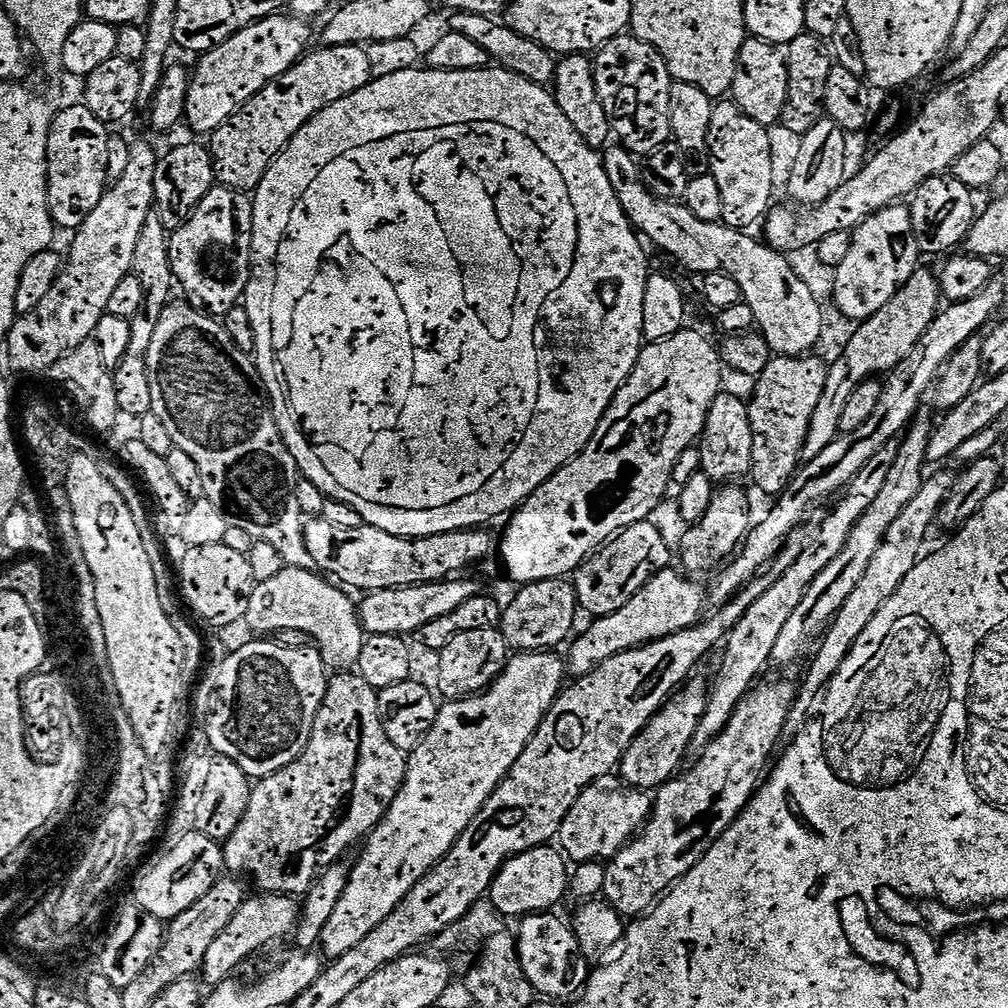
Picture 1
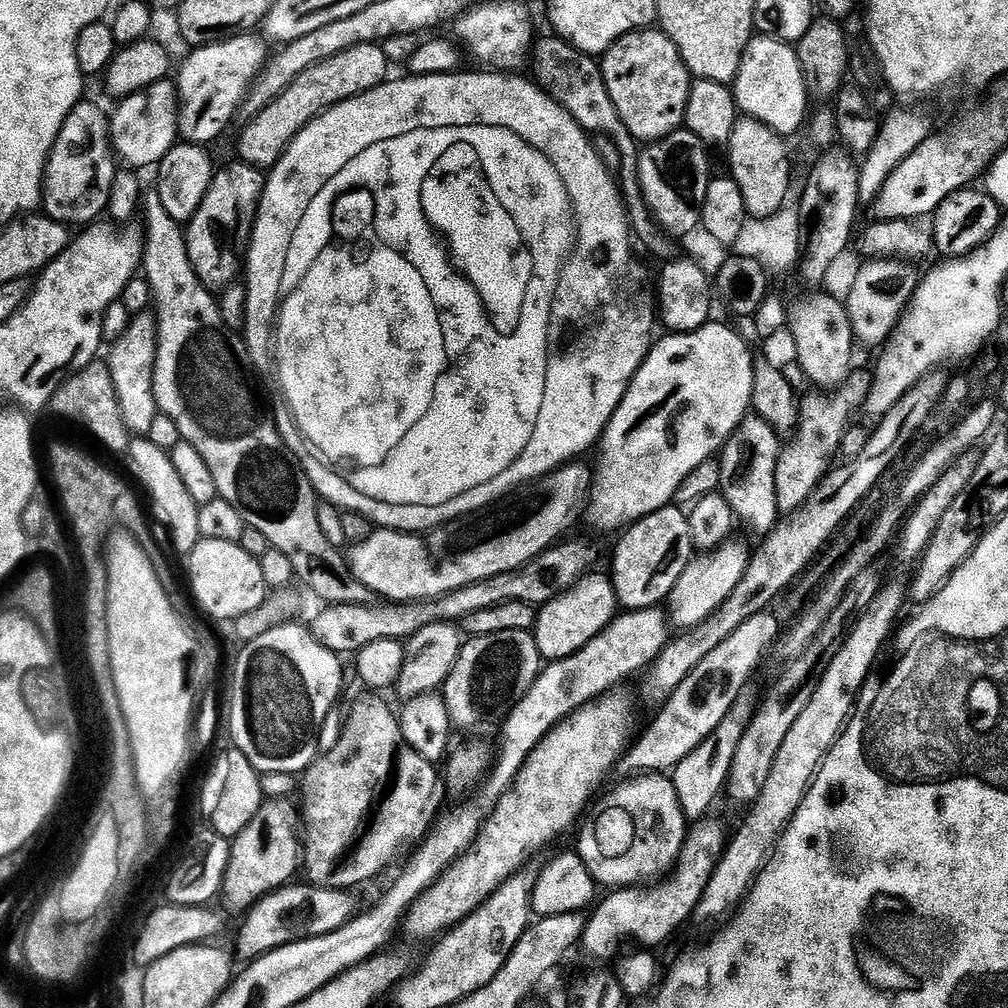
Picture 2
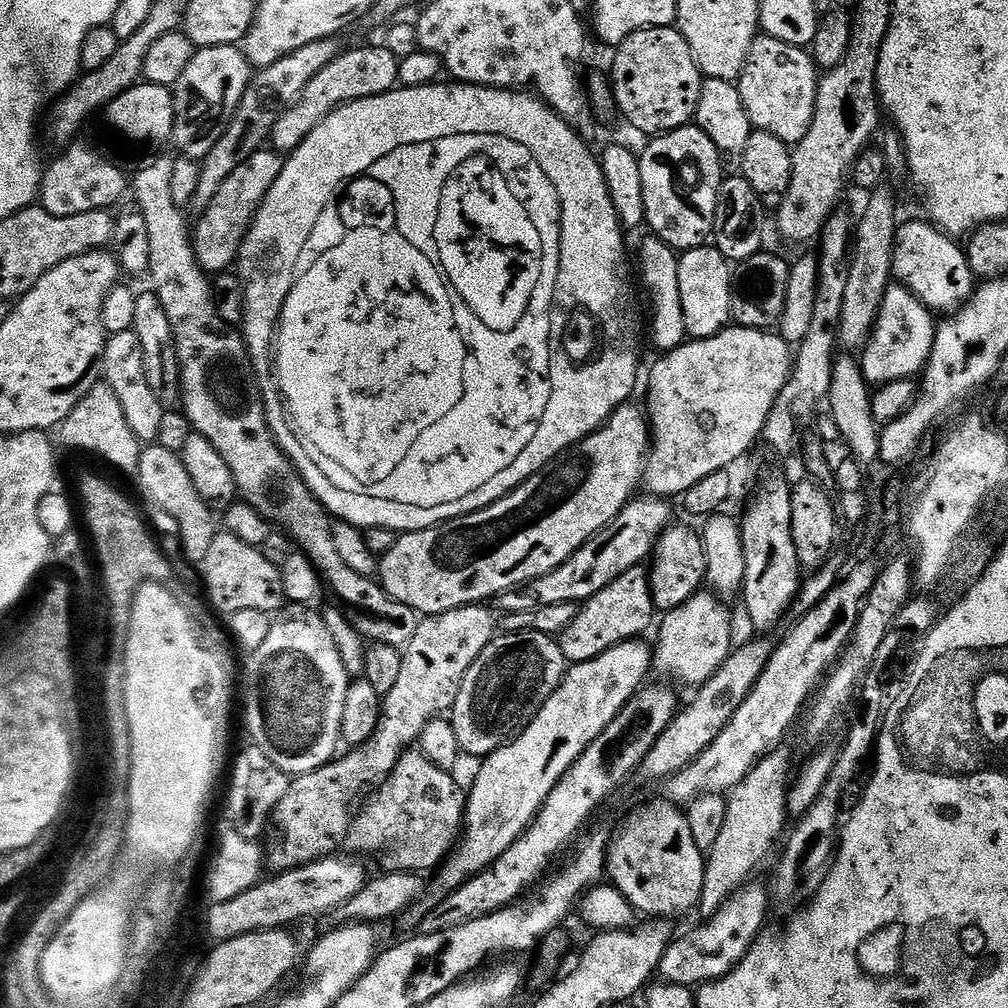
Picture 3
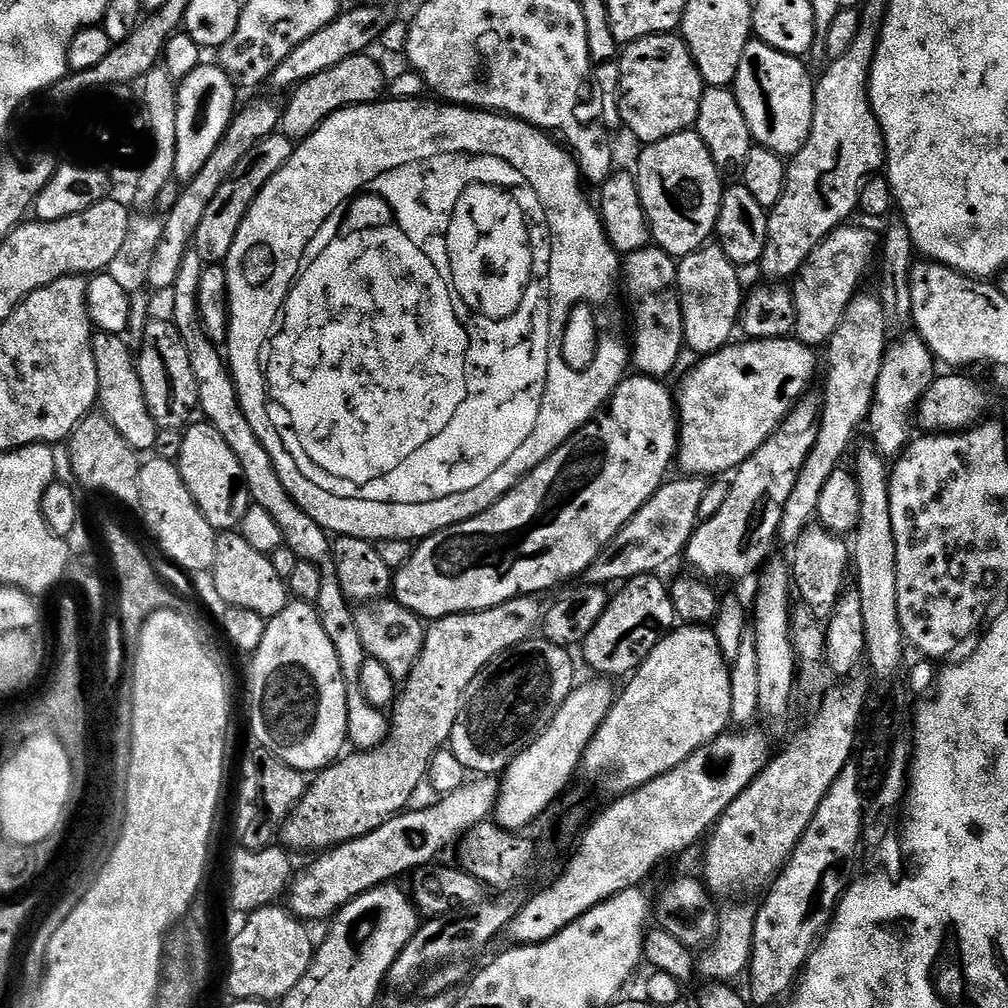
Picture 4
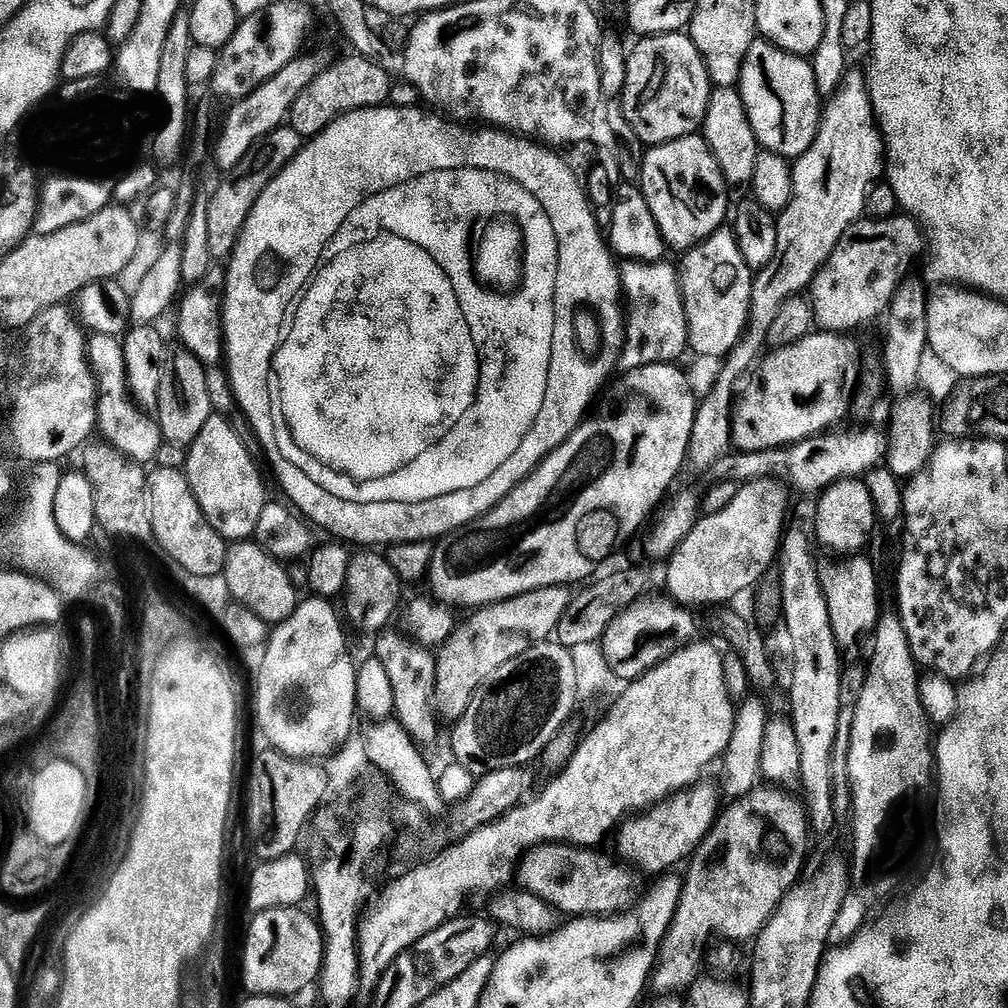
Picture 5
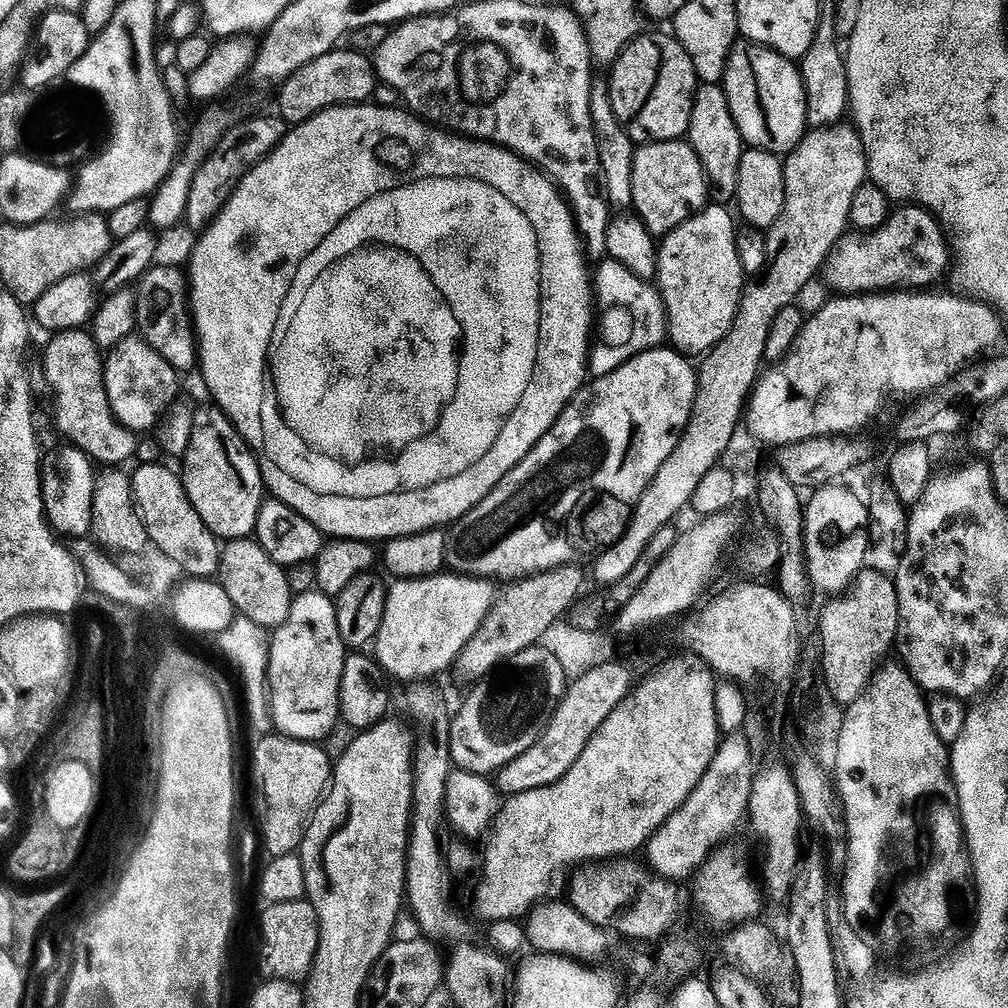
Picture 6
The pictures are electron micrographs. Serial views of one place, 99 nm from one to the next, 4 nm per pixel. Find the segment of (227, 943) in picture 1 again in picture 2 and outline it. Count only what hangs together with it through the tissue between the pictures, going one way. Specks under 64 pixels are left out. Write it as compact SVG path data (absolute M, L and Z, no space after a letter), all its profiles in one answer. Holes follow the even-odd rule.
M292 882L269 892L247 909L244 925L236 936L237 957L240 955L244 962L251 962L288 943L330 934L352 919L357 911L351 891L298 883Z

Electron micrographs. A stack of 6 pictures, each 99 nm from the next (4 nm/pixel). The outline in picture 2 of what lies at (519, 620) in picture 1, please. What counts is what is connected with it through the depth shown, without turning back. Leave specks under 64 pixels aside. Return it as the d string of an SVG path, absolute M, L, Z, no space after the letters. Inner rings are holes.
M592 575L581 576L572 588L567 588L565 592L559 593L552 600L539 605L534 639L536 648L545 661L564 660L567 656L572 656L586 647L611 620L616 619L618 605L611 579L607 575Z

